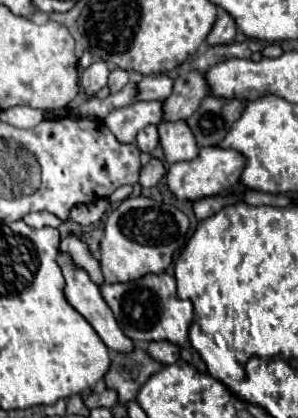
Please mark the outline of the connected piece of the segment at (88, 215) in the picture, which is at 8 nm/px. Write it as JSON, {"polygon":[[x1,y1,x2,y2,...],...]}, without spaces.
{"polygon":[[96,200,96,202,90,202,90,204,78,204,78,206,74,206,72,208,72,212,70,212,70,218,74,220,74,222,78,222,80,226,84,226,84,228,88,228,88,226,92,226,94,222,98,222,100,218,102,218,102,214,108,210,108,200]]}

